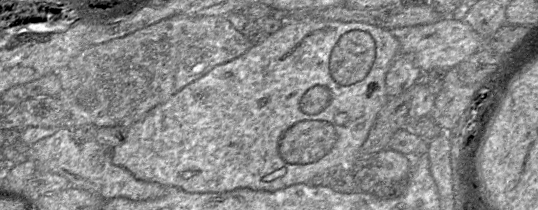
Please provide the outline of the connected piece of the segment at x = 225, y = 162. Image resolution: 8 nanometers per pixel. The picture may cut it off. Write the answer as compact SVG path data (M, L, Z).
M289 17L289 19L284 22L283 26L275 33L268 35L264 40L262 40L259 43L254 43L254 45L241 56L226 63L215 66L205 75L189 83L180 91L172 95L166 102L155 106L143 118L133 123L127 129L127 136L123 143L111 149L112 162L117 166L127 169L137 179L148 182L157 182L164 187L177 187L179 189L191 193L228 192L235 189L276 191L294 184L307 183L315 176L323 172L326 172L332 168L349 168L349 166L360 156L360 149L365 143L369 135L369 132L378 117L379 112L386 105L390 98L386 92L385 78L387 72L389 71L392 64L400 54L401 44L398 38L398 32L395 32L379 24L372 24L366 22L342 22L313 17Z

